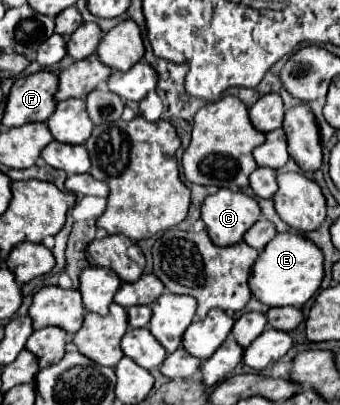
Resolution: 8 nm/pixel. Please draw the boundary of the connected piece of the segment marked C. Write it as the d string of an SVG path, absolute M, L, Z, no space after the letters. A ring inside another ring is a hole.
M219 189L201 205L201 219L207 225L211 241L219 247L243 241L243 235L255 225L259 215L257 199L241 191Z

